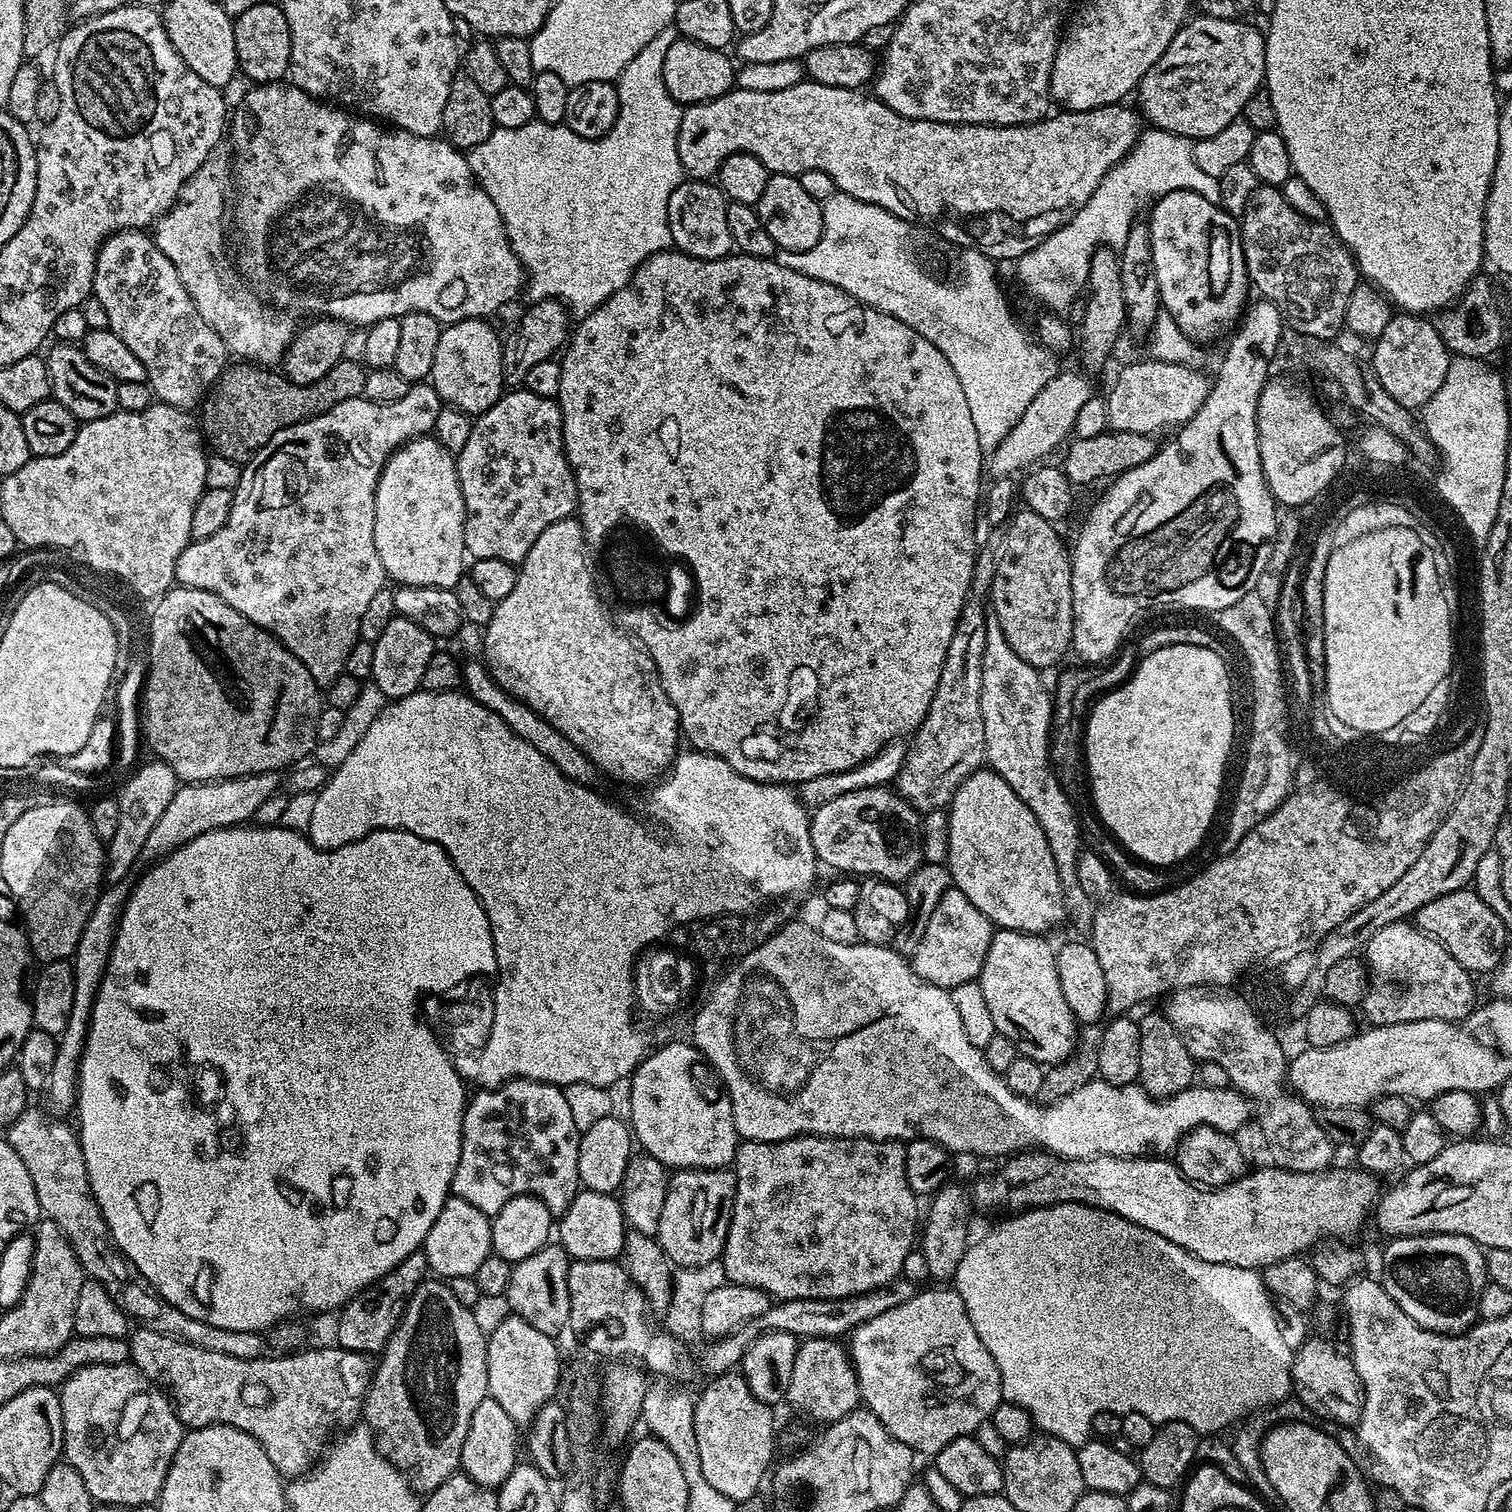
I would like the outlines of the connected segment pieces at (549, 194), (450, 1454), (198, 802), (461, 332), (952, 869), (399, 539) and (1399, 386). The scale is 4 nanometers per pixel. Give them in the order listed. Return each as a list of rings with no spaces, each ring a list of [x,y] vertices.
[[[675,27],[664,28],[654,35],[654,38],[651,38],[650,42],[642,47],[642,50],[639,50],[638,54],[635,54],[634,58],[631,58],[630,62],[626,64],[620,76],[617,76],[614,81],[618,94],[616,125],[597,140],[582,138],[570,131],[563,123],[533,122],[521,128],[497,127],[481,144],[473,145],[467,153],[466,159],[469,166],[472,167],[472,175],[476,177],[480,187],[484,189],[484,193],[492,199],[494,206],[498,206],[500,222],[506,230],[513,250],[516,251],[516,257],[519,258],[525,273],[528,275],[526,292],[528,288],[533,301],[555,297],[557,295],[556,288],[551,284],[551,280],[560,280],[558,296],[565,309],[569,313],[573,312],[576,318],[589,316],[597,306],[609,300],[619,288],[626,286],[626,282],[632,277],[632,272],[643,260],[650,258],[656,252],[663,252],[673,247],[670,226],[668,225],[668,203],[670,202],[670,194],[674,194],[674,190],[681,184],[682,177],[685,175],[684,167],[680,165],[678,158],[678,130],[684,114],[681,104],[672,97],[670,90],[666,90],[666,82],[662,78],[662,66],[666,58],[666,50],[670,50],[670,46],[677,38],[678,33]]]
[[[426,1278],[409,1298],[400,1324],[388,1339],[379,1357],[380,1365],[377,1368],[375,1365],[368,1385],[362,1409],[363,1423],[374,1434],[376,1449],[404,1473],[409,1485],[420,1494],[433,1492],[442,1482],[457,1475],[470,1418],[474,1418],[478,1402],[489,1399],[488,1337],[485,1329],[480,1329],[476,1314],[454,1298],[447,1283]]]
[[[260,772],[258,775],[238,776],[234,779],[188,782],[177,787],[166,810],[146,838],[141,855],[149,860],[166,856],[186,841],[210,829],[235,827],[245,823],[276,790],[280,774]]]
[[[480,318],[459,320],[456,324],[449,324],[443,329],[441,336],[437,335],[432,350],[432,370],[430,383],[432,389],[440,396],[445,405],[458,408],[465,414],[479,414],[490,410],[500,401],[505,391],[504,371],[502,370],[501,337],[496,337],[494,329]]]
[[[979,770],[970,773],[956,788],[947,809],[950,822],[950,850],[946,867],[951,883],[986,918],[992,921],[997,929],[1009,928],[1015,932],[1048,934],[1059,920],[1065,919],[1062,886],[1059,885],[1058,869],[1051,856],[1046,834],[1038,820],[1014,794],[1014,790],[991,770]]]
[[[425,434],[401,444],[378,472],[376,482],[376,521],[374,522],[374,546],[389,581],[409,588],[452,588],[452,579],[459,574],[456,563],[465,555],[464,534],[459,519],[452,520],[456,508],[453,500],[460,495],[460,483],[456,473],[453,453],[446,451],[439,440]]]
[[[1396,314],[1393,315],[1385,330],[1374,340],[1376,349],[1372,352],[1370,367],[1375,372],[1382,386],[1402,406],[1411,410],[1423,409],[1424,403],[1442,386],[1448,374],[1450,363],[1450,351],[1444,345],[1442,338],[1439,337],[1438,330],[1432,325],[1431,319],[1425,318],[1420,314]]]

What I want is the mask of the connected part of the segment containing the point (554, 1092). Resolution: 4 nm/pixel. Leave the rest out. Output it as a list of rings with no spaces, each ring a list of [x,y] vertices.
[[[507,1080],[498,1088],[477,1091],[477,1096],[467,1101],[462,1122],[462,1150],[456,1173],[452,1179],[451,1195],[478,1206],[490,1218],[506,1202],[516,1196],[536,1196],[547,1206],[553,1217],[564,1215],[570,1202],[574,1202],[582,1185],[578,1174],[578,1150],[582,1135],[574,1126],[566,1094],[558,1084],[544,1084],[540,1080]]]

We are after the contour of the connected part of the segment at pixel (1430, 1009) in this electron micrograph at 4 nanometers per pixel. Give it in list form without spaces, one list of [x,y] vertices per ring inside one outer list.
[[[1395,920],[1390,926],[1382,926],[1378,934],[1369,938],[1367,952],[1368,986],[1362,1009],[1369,1025],[1419,1020],[1459,1022],[1474,1010],[1476,992],[1472,989],[1473,977],[1468,969],[1463,968],[1433,936],[1427,936],[1415,923]]]

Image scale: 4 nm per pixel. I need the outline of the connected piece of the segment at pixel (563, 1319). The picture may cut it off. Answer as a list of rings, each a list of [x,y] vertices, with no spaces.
[[[549,1242],[543,1244],[530,1258],[522,1258],[515,1261],[512,1265],[510,1274],[510,1286],[506,1293],[506,1301],[513,1313],[521,1316],[534,1330],[542,1330],[542,1334],[556,1338],[560,1331],[568,1328],[568,1319],[570,1318],[570,1286],[568,1285],[568,1265],[570,1257],[568,1251],[558,1242]]]

